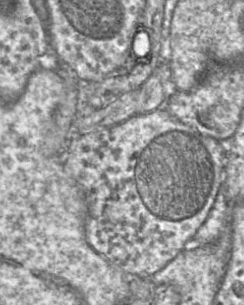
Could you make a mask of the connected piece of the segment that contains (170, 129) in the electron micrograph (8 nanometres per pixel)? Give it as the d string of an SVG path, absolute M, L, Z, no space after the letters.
M158 108L149 113L133 116L111 127L73 137L69 142L68 151L64 157L64 165L69 175L84 190L86 195L85 234L89 245L123 272L150 278L185 249L186 244L207 219L225 177L226 154L223 142L202 135L193 127L182 123L165 108Z

